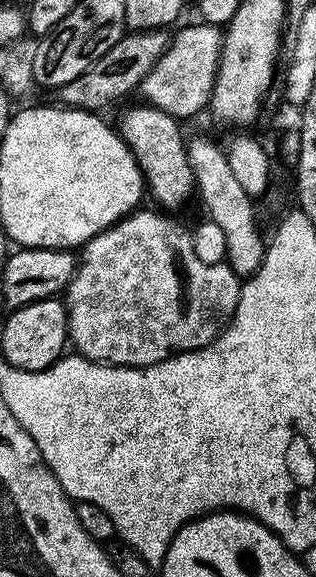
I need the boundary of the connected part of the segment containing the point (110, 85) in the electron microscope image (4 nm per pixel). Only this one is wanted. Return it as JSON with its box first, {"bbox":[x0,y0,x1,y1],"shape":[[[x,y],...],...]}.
{"bbox":[59,29,171,111],"shape":[[[142,29],[129,31],[105,55],[95,60],[77,79],[59,89],[60,104],[70,109],[87,109],[90,111],[105,111],[112,101],[125,97],[136,90],[151,67],[159,63],[171,40],[170,34],[164,29]]]}

